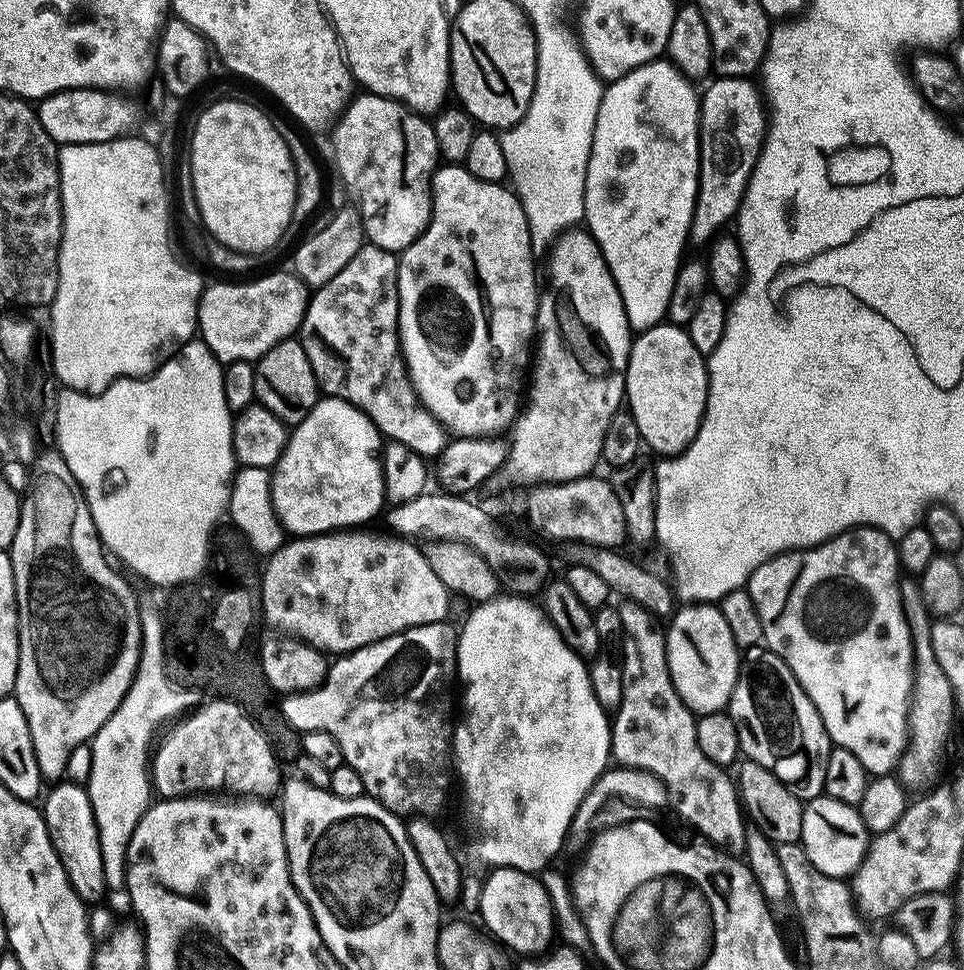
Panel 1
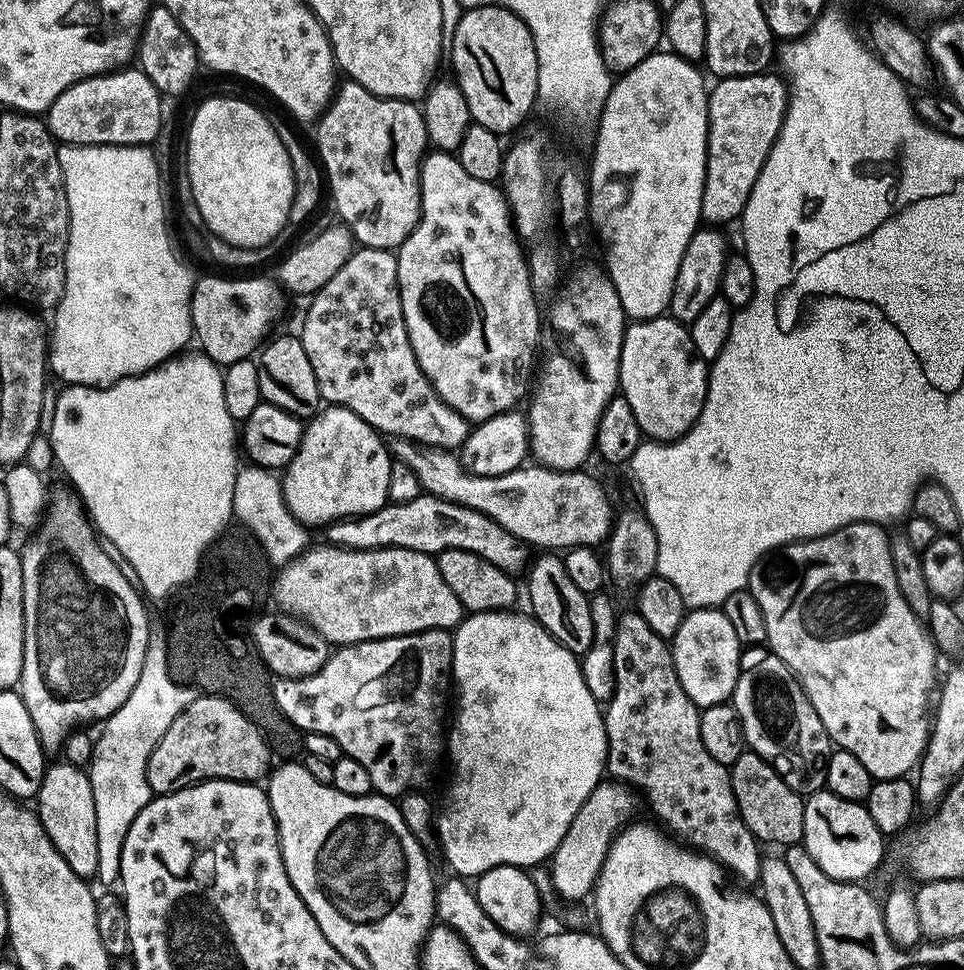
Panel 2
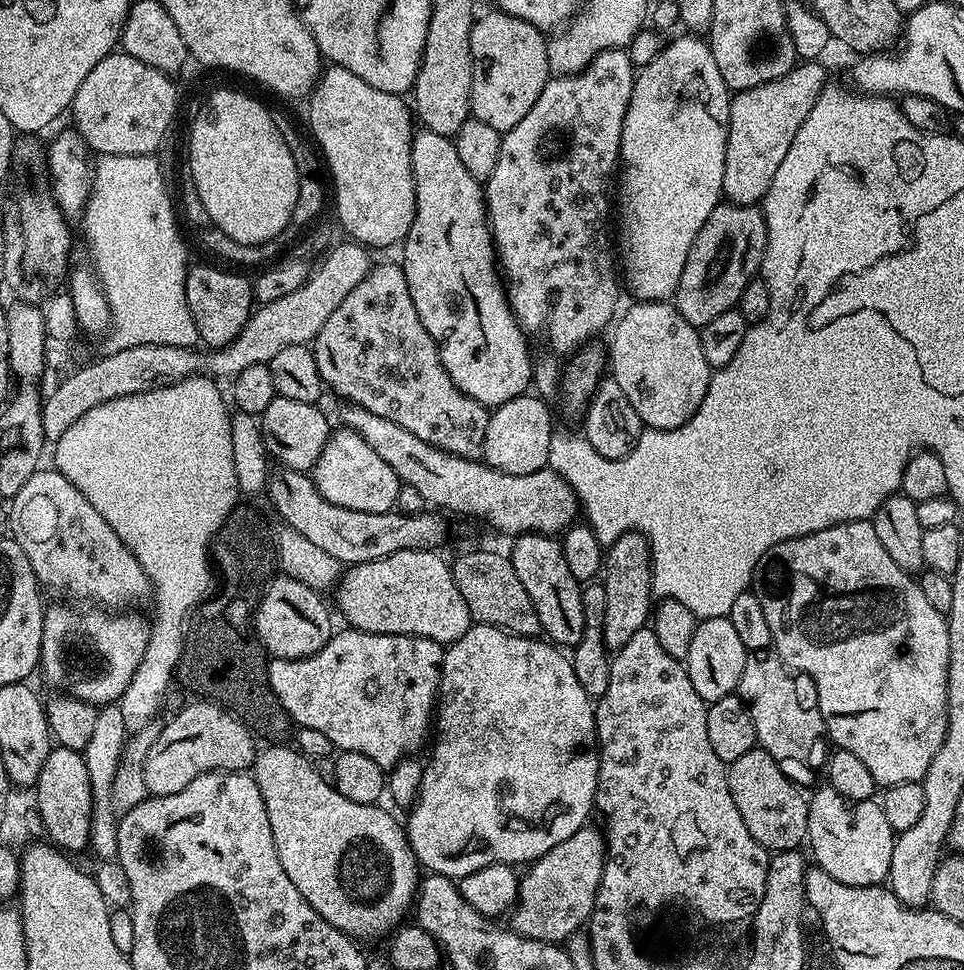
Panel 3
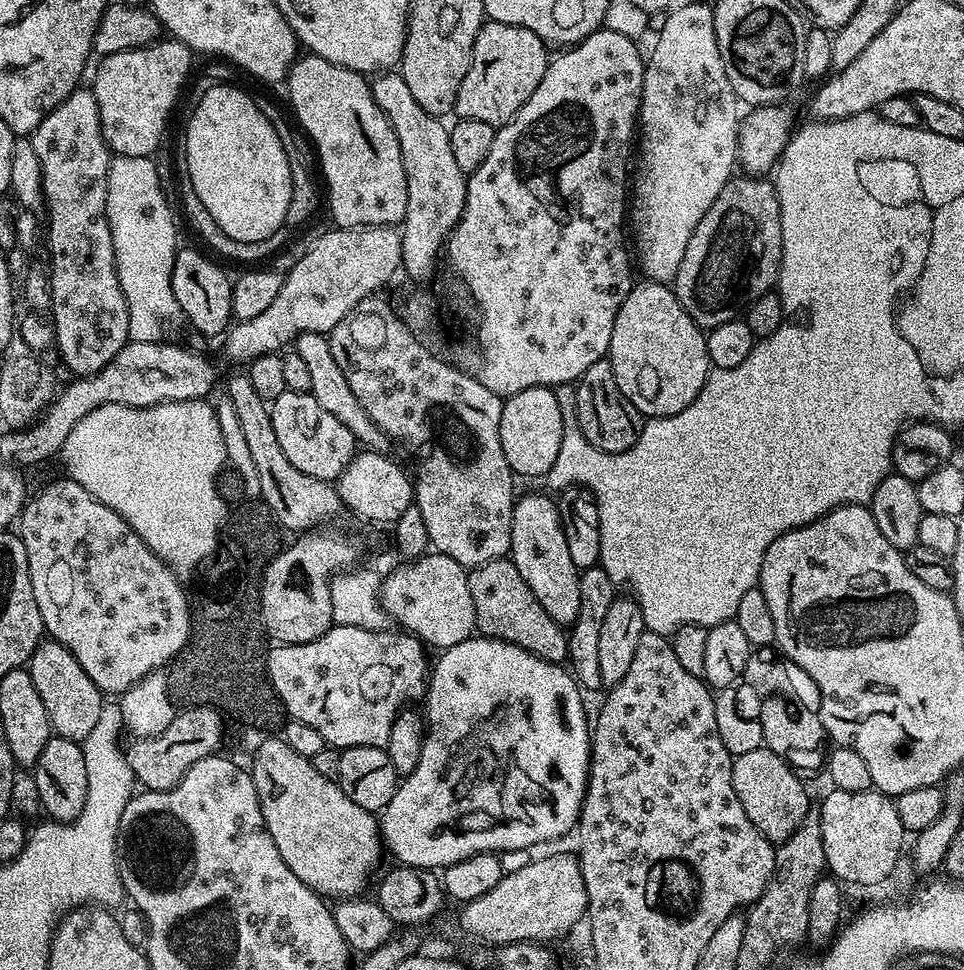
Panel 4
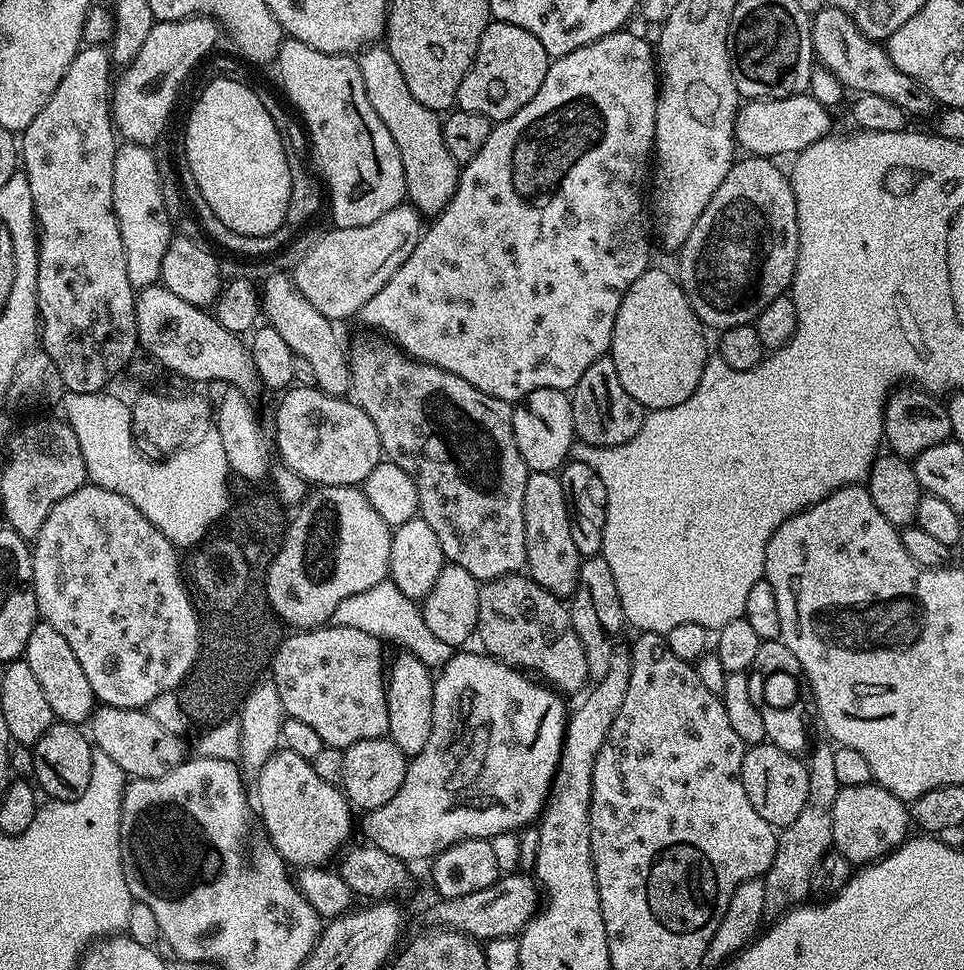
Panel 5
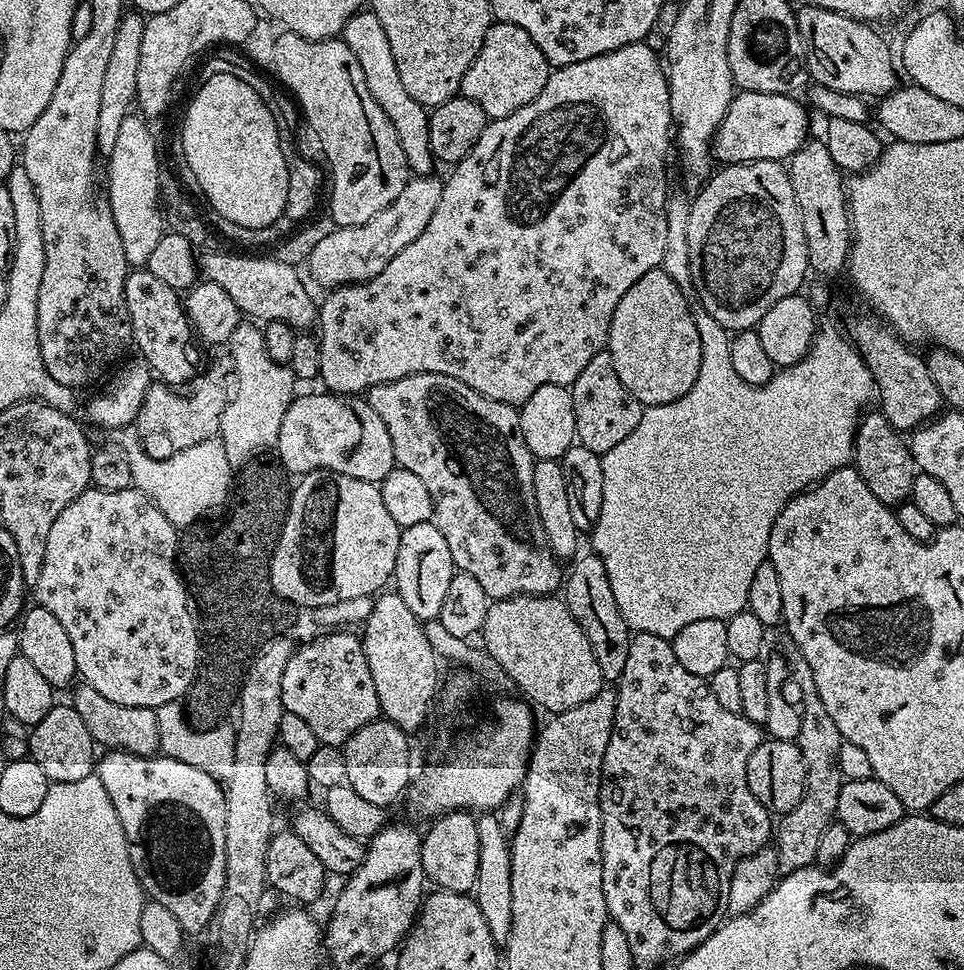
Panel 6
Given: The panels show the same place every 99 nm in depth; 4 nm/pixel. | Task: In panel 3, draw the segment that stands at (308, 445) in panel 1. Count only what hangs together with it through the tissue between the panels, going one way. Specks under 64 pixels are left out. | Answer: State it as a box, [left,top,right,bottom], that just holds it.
[310,426,402,514]

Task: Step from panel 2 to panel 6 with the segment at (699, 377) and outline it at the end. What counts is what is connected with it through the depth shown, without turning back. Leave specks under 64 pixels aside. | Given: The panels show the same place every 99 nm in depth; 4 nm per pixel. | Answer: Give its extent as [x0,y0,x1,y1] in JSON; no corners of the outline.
[606,267,702,406]

